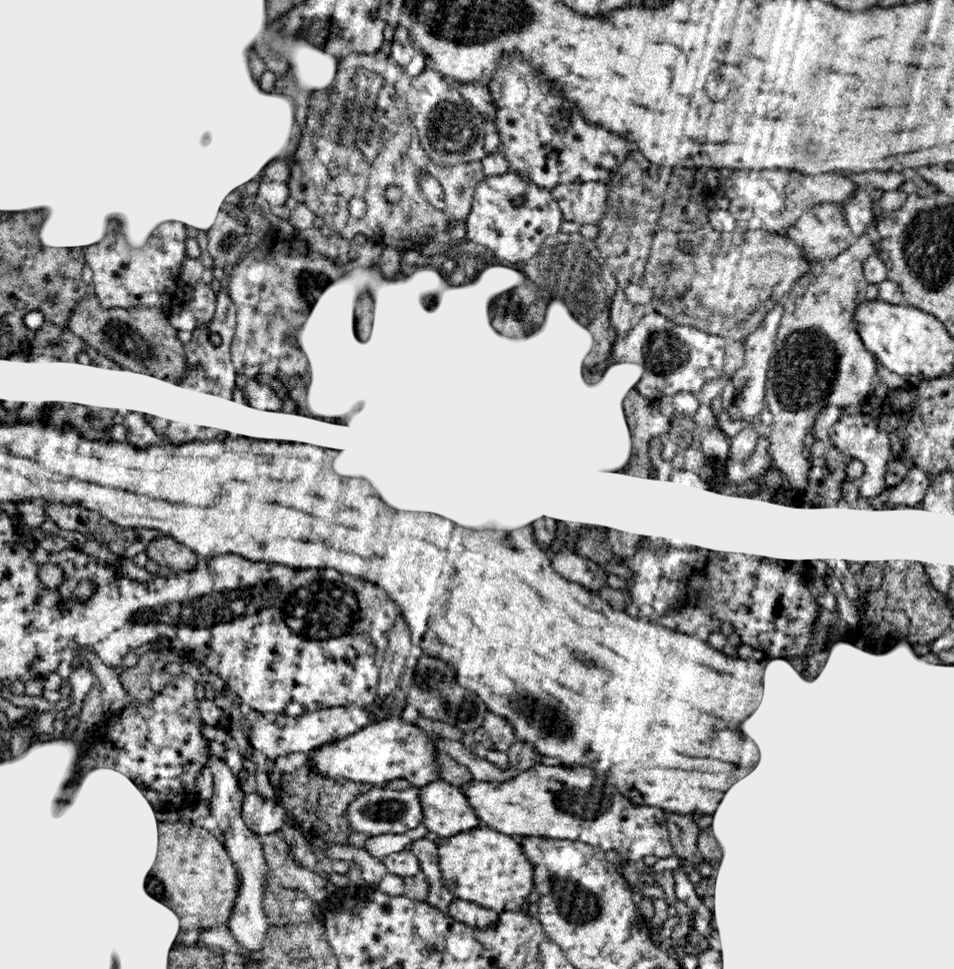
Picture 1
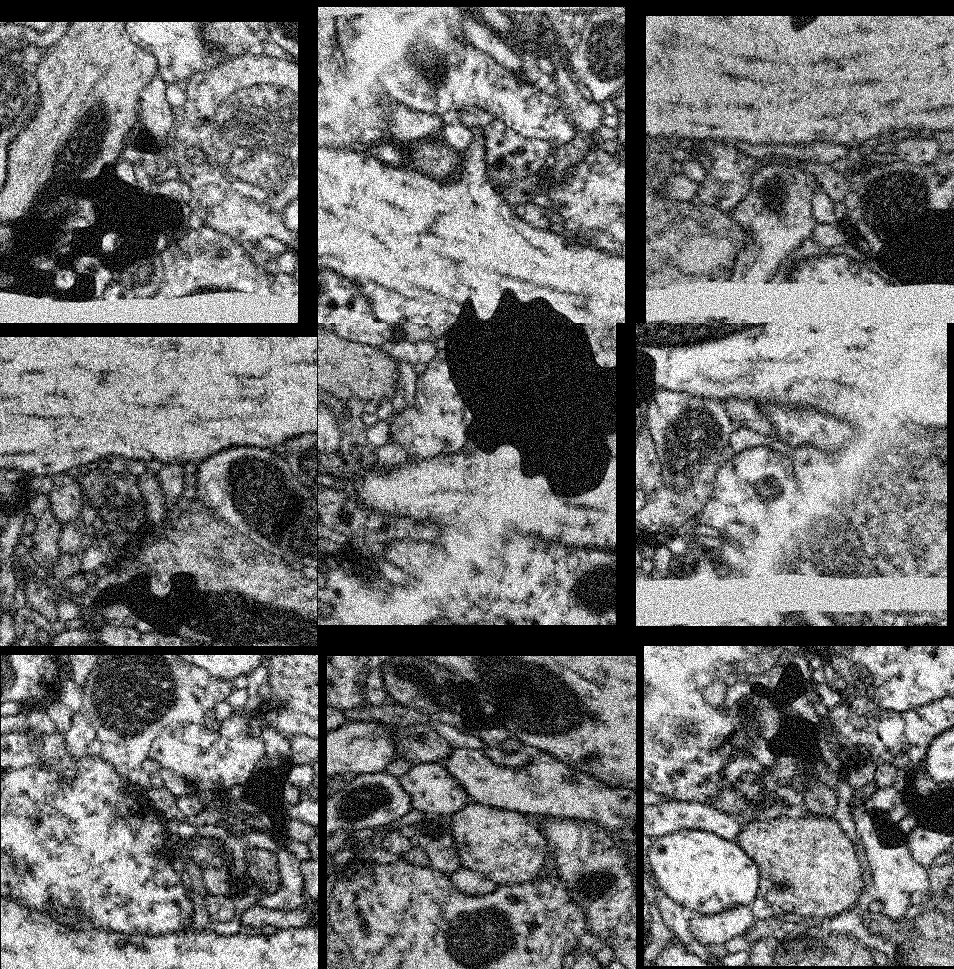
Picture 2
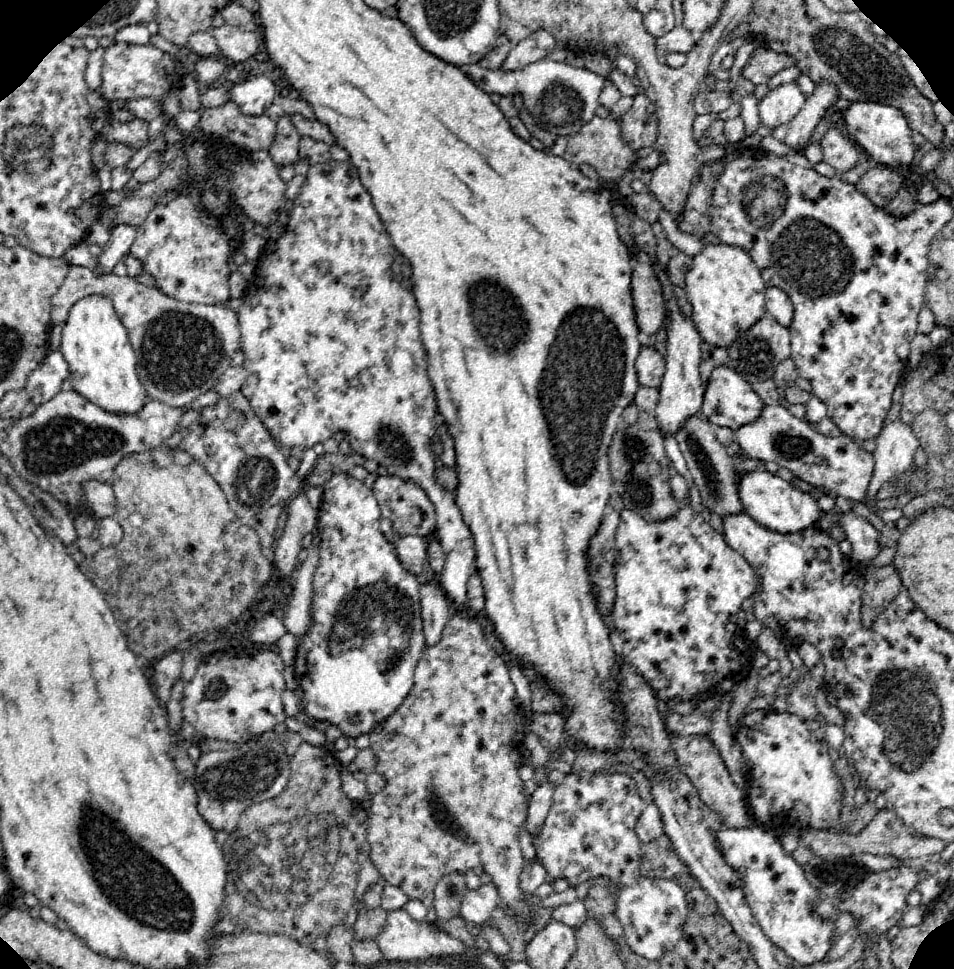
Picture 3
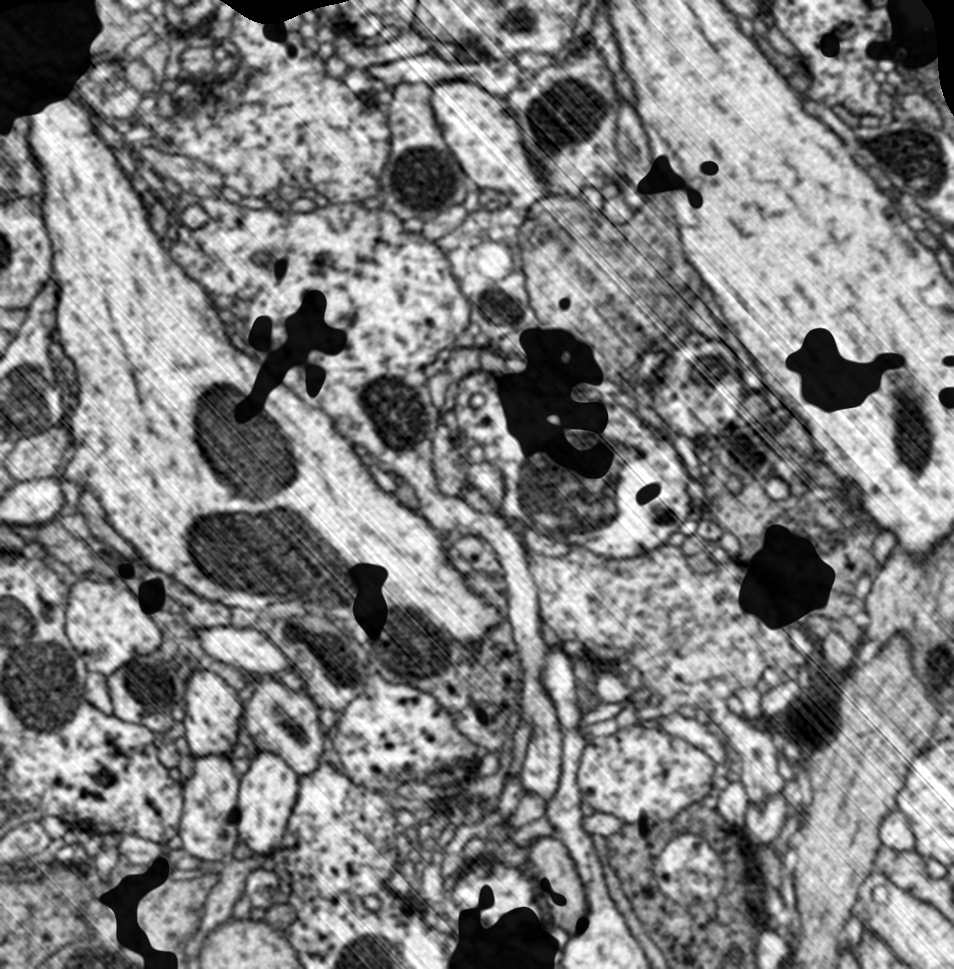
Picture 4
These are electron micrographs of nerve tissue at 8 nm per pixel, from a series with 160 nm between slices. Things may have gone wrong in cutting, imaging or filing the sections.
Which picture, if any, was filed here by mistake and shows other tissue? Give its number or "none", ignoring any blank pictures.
none

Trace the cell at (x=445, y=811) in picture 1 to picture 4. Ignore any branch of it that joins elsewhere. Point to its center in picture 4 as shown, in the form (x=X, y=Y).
(x=213, y=710)

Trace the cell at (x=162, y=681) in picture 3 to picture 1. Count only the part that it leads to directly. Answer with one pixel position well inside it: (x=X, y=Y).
(x=580, y=202)

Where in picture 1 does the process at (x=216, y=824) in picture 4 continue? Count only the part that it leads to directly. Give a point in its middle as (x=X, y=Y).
(x=378, y=811)

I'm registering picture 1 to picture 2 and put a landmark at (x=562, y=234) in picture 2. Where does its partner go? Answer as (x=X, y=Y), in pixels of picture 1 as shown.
(x=593, y=586)

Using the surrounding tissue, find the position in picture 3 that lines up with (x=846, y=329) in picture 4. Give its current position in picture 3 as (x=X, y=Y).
(x=106, y=796)

